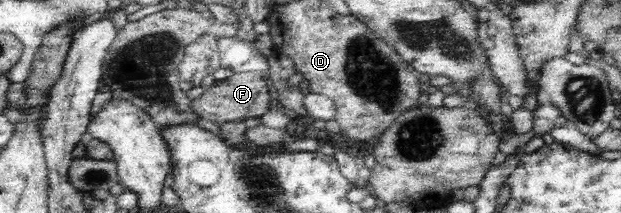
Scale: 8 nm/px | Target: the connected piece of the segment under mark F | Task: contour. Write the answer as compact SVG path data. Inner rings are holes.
M259 72L235 73L223 81L218 81L203 89L204 92L198 99L191 101L191 108L200 117L213 121L216 125L226 123L244 122L250 117L261 117L269 110L273 97L269 90L270 83L265 75Z

